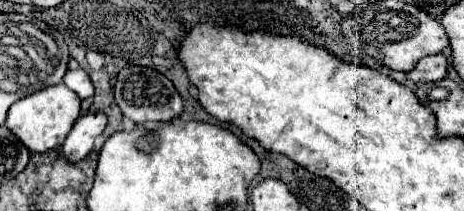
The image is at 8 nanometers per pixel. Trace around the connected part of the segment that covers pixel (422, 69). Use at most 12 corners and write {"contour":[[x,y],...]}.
{"contour":[[445,55],[423,57],[407,73],[411,83],[431,83],[447,77]]}

